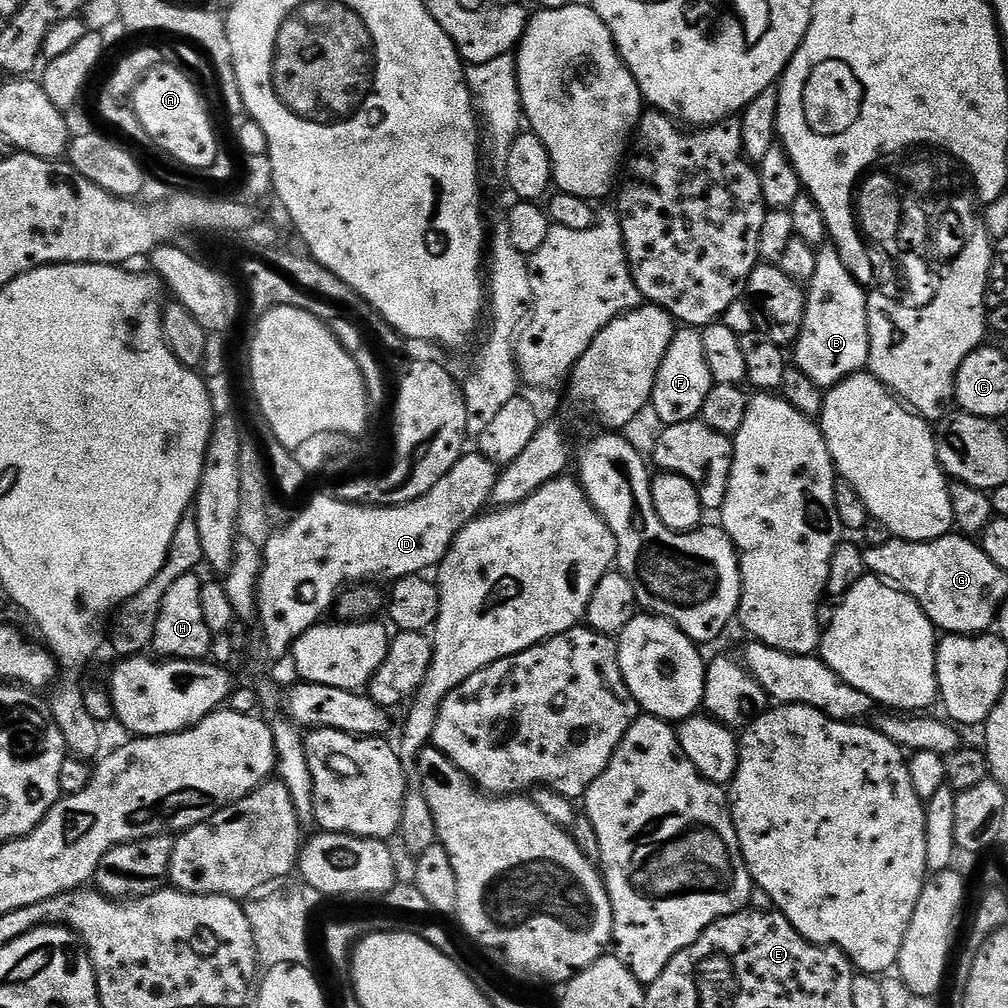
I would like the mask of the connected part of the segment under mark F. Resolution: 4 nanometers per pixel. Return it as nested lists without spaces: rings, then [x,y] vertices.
[[[691,326],[681,327],[670,342],[670,350],[666,350],[666,358],[662,358],[662,366],[658,366],[651,411],[656,411],[657,418],[661,420],[659,423],[664,426],[695,420],[703,413],[704,403],[713,386],[700,332]]]

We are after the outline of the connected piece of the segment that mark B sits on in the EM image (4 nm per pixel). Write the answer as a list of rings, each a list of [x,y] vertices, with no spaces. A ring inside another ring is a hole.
[[[831,246],[817,251],[814,278],[806,285],[804,321],[794,351],[795,367],[800,368],[822,389],[829,389],[855,372],[868,368],[868,292],[852,277],[842,258]]]

